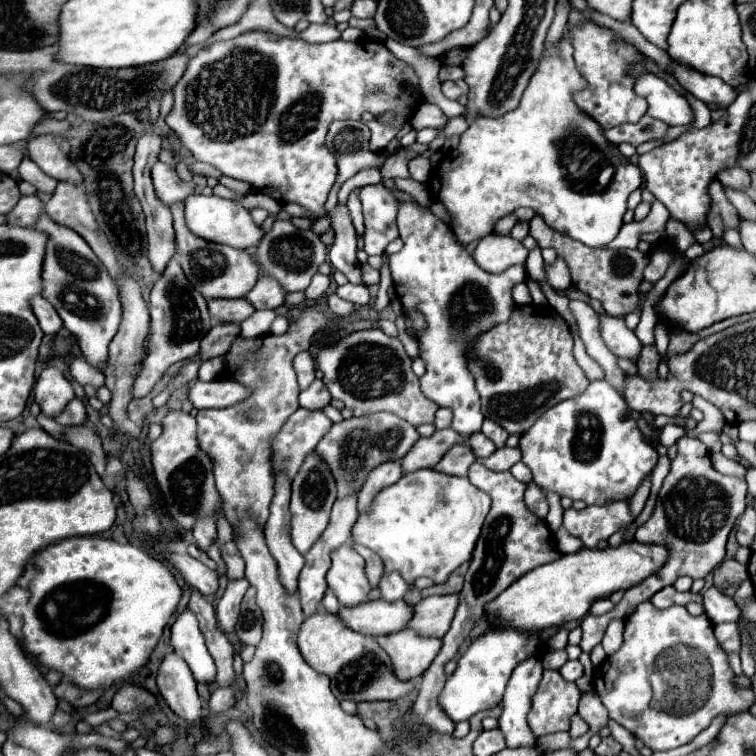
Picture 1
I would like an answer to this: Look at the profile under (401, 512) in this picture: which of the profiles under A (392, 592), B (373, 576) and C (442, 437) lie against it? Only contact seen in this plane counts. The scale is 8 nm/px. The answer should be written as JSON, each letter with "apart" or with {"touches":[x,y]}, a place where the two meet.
{"A":{"touches":[400,575]},"B":{"touches":[373,552]},"C":{"touches":[419,469]}}

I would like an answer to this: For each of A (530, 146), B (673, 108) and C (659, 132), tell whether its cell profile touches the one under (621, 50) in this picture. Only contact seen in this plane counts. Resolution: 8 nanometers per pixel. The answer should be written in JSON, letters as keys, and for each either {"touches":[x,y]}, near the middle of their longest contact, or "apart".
{"A":{"touches":[580,88]},"B":{"touches":[641,95]},"C":{"touches":[624,123]}}

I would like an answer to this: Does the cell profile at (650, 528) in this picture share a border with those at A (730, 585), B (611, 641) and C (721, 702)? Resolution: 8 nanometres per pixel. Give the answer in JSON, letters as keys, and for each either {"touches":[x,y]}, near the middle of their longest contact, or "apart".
{"A":{"touches":[718,564]},"B":{"touches":[608,625]},"C":{"touches":[635,607]}}

